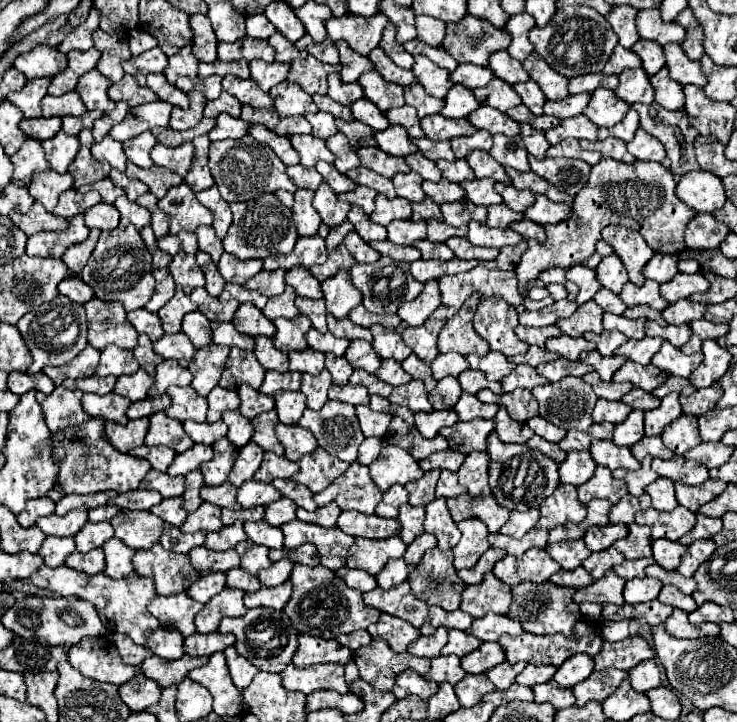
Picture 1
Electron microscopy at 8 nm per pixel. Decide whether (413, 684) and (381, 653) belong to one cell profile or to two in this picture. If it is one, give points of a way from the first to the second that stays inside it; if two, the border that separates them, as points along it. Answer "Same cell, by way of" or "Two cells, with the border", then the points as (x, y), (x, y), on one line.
Two cells, with the border (392, 691), (395, 679), (399, 676), (399, 673), (403, 673), (407, 669), (416, 671), (420, 676), (425, 676)

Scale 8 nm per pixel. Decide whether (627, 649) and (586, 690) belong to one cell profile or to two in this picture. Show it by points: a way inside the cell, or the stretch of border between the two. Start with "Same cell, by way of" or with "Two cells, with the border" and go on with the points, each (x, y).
Two cells, with the border (594, 670), (604, 671), (610, 668), (615, 668), (629, 672)

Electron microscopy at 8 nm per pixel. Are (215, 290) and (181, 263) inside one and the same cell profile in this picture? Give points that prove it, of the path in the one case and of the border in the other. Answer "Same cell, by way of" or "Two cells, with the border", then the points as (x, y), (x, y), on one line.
Two cells, with the border (195, 255), (195, 259), (197, 260), (199, 267), (203, 270), (203, 273), (205, 274), (205, 288)

